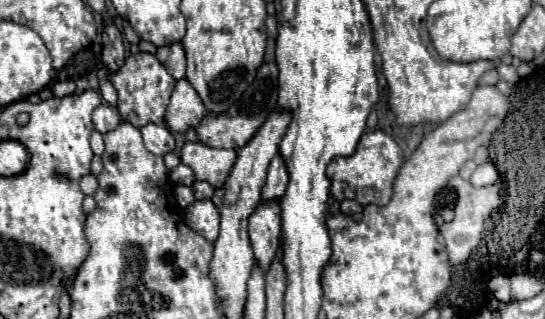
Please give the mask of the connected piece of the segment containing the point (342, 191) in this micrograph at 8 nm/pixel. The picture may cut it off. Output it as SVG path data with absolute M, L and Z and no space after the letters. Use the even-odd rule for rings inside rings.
M368 131L360 137L356 153L352 157L336 157L328 165L328 177L332 179L332 197L338 201L354 199L360 205L386 205L392 197L392 181L402 165L402 153L396 141L384 131ZM374 195L374 197L368 197Z

